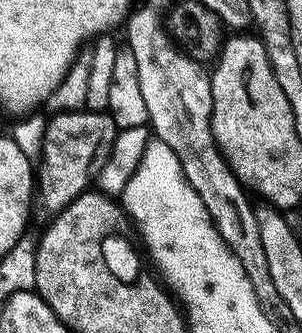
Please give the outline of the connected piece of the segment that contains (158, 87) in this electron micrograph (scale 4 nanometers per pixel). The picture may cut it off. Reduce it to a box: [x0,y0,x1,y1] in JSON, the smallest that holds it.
[130,18,280,303]

